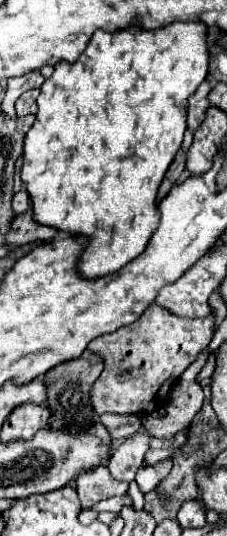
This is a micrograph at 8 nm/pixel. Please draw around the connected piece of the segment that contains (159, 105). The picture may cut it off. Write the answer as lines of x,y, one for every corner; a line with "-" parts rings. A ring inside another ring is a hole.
170,23
154,31
126,29
106,33
98,29
76,63
58,63
38,95
36,121
24,137
24,163
20,179
30,195
32,217
40,225
88,237
78,261
84,279
116,273
136,259
158,227
156,193
186,131
188,97
208,75
206,25

